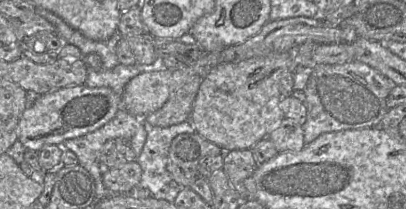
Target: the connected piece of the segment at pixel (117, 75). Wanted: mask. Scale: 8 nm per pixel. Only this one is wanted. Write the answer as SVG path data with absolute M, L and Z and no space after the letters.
M158 57L154 63L149 65L134 64L126 66L117 64L110 70L105 70L102 67L100 71L87 67L88 74L84 85L90 88L107 87L121 96L125 85L135 76L143 72L165 69L167 68L162 62L162 57Z

